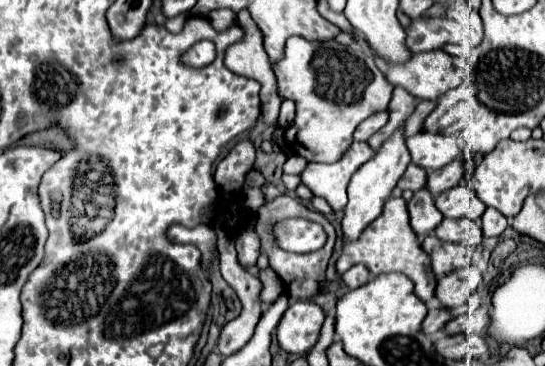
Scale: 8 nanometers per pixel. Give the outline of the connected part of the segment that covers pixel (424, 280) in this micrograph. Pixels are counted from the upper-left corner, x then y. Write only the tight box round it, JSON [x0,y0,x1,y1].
[337,197,437,303]

